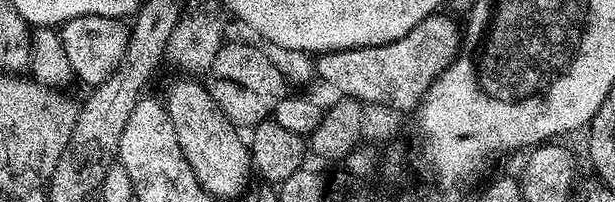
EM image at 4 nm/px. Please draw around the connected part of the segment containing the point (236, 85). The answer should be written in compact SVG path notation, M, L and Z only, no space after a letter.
M228 41L217 52L213 64L207 69L205 85L213 100L222 105L225 116L235 127L253 128L274 115L277 104L289 93L289 80L270 61L263 48L246 46L243 42Z

